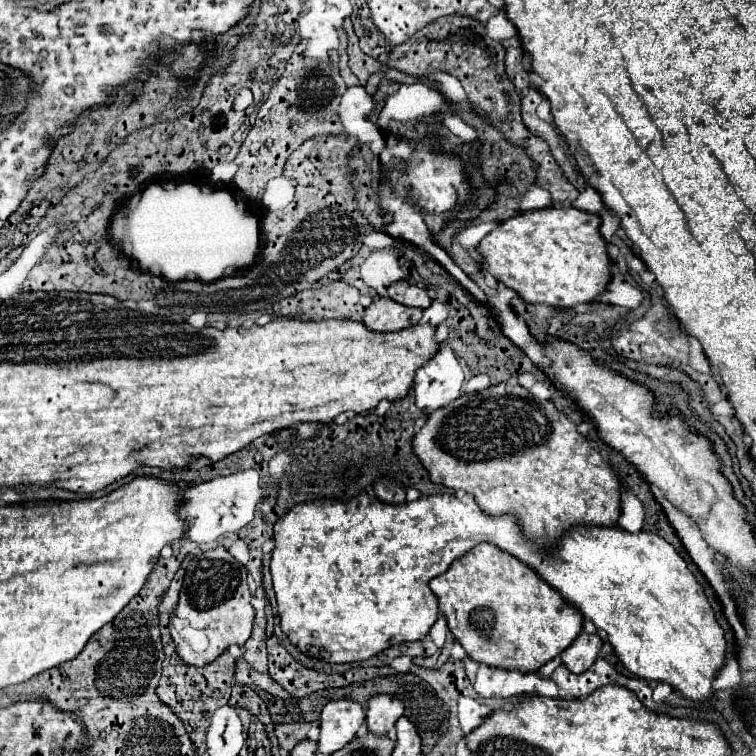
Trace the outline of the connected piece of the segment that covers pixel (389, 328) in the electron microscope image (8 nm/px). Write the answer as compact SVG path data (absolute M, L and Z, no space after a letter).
M374 298L366 308L362 324L374 332L394 332L418 324L422 310L402 306L390 298Z

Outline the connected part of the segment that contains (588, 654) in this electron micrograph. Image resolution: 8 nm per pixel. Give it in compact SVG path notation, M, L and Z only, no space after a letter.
M582 632L560 654L560 658L562 658L562 662L564 662L564 666L568 670L572 670L572 672L584 672L584 670L588 670L596 662L596 658L600 654L600 648L602 648L602 640L600 640L598 634L586 634L586 632Z

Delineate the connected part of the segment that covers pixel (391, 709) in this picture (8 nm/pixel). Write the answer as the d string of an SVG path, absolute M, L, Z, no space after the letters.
M378 694L368 702L368 712L366 712L368 730L372 734L388 734L402 714L404 714L404 704L398 698Z

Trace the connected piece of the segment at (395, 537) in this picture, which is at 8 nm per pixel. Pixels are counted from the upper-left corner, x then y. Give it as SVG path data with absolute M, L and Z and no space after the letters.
M366 492L350 498L350 500L332 500L332 498L316 498L312 502L302 502L302 504L296 504L286 516L282 516L276 524L274 524L274 542L276 542L276 548L272 552L272 564L270 564L270 570L272 570L272 578L274 578L274 592L276 592L276 600L278 600L278 612L280 612L280 626L284 630L284 634L290 638L290 642L294 646L298 646L298 650L302 650L304 654L308 656L314 656L314 658L322 658L330 664L350 664L350 662L362 662L362 660L368 660L372 658L374 654L394 646L394 644L400 644L400 642L416 642L416 640L422 640L432 624L436 622L438 618L438 598L436 594L430 590L428 582L432 578L436 578L438 574L446 572L450 568L450 564L458 558L462 558L462 554L466 554L470 548L478 546L480 542L490 542L494 546L498 546L500 550L512 554L514 558L526 562L530 568L534 568L538 572L538 576L548 582L560 596L566 604L574 606L580 610L580 614L594 622L594 626L598 630L604 630L608 634L608 640L614 648L614 654L618 656L618 660L624 664L626 670L630 670L632 674L640 676L640 678L646 678L646 680L656 680L656 682L666 682L670 684L672 688L680 690L686 698L690 700L706 700L712 696L712 682L718 674L718 670L722 668L724 664L724 652L726 652L726 640L724 640L724 632L722 628L718 626L716 618L714 618L714 612L708 604L708 598L702 590L702 586L698 584L698 580L694 578L694 574L688 570L684 558L674 550L672 544L668 544L664 538L660 538L658 534L654 532L626 532L618 526L614 528L608 528L608 526L574 526L570 530L566 530L560 540L556 542L556 546L552 548L546 548L538 542L530 542L524 534L522 534L522 526L518 522L516 516L486 516L480 506L474 502L474 496L472 494L466 494L462 498L454 496L454 494L432 494L432 496L422 496L414 502L404 502L404 504L386 504L378 498L372 498L368 496Z

